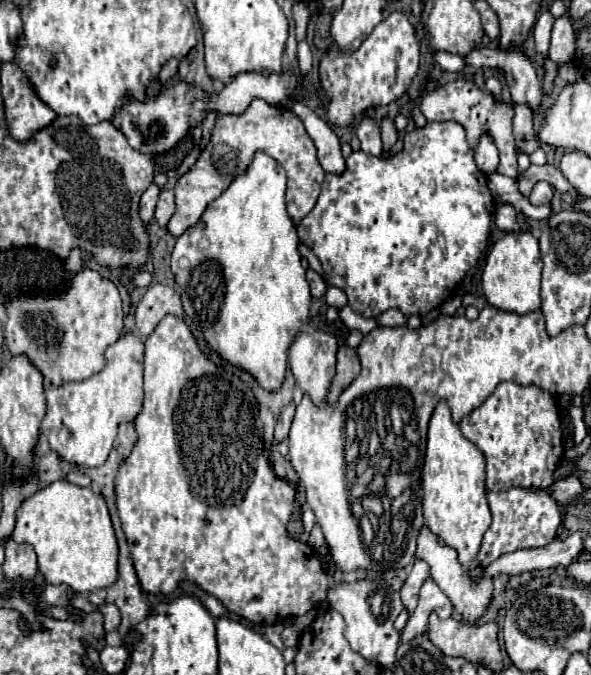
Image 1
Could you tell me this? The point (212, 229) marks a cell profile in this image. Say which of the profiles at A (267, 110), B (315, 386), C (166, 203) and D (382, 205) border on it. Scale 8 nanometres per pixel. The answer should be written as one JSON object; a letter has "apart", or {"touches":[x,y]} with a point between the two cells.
{"A":{"touches":[244,173]},"B":{"touches":[291,344]},"C":"apart","D":{"touches":[297,234]}}

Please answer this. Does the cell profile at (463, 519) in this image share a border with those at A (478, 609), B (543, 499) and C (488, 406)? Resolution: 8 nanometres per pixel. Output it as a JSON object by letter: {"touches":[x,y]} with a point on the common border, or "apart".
{"A":{"touches":[446,545]},"B":{"touches":[487,529]},"C":{"touches":[479,450]}}

